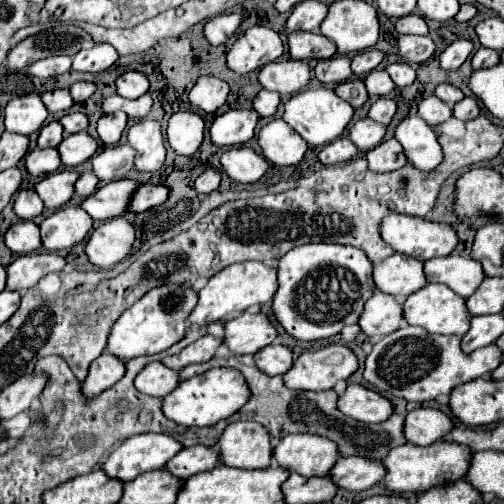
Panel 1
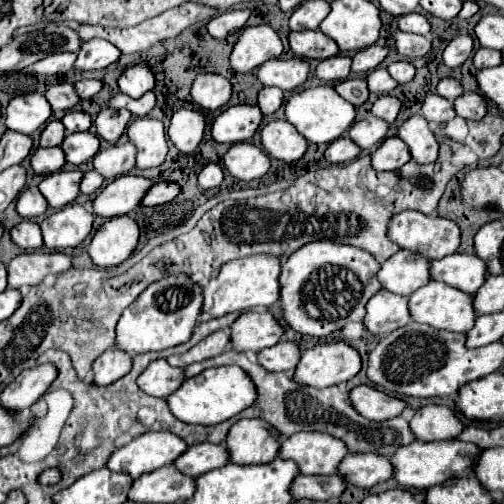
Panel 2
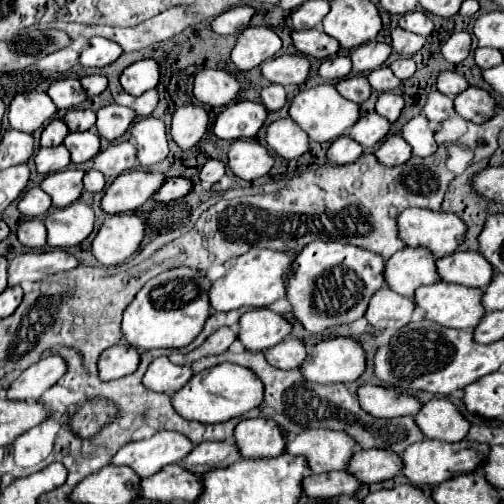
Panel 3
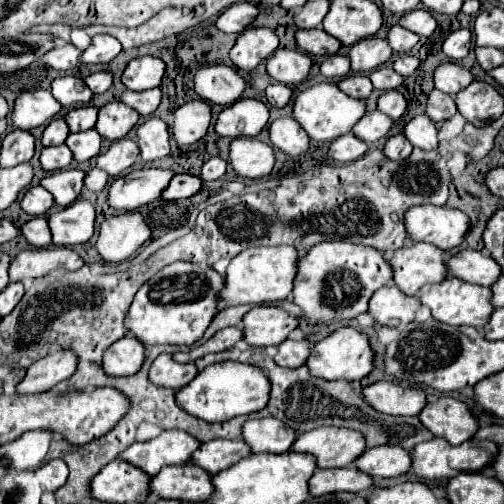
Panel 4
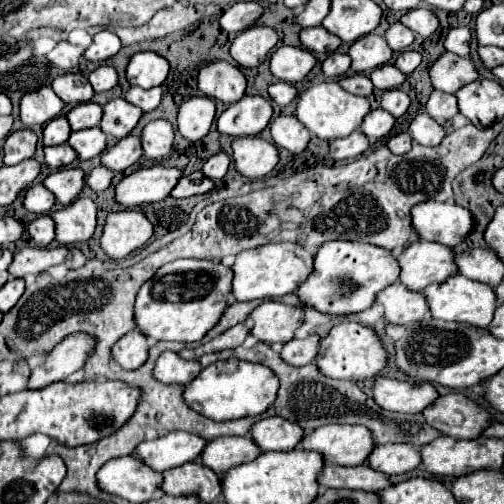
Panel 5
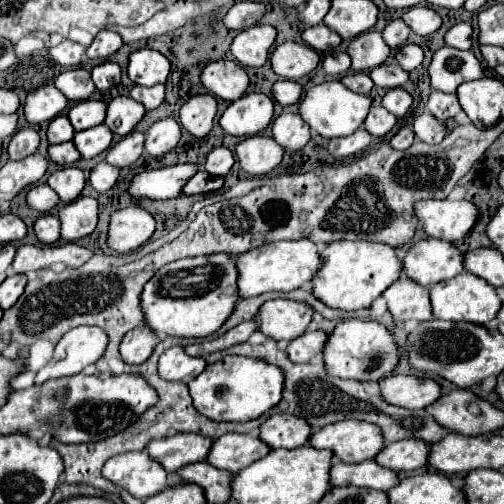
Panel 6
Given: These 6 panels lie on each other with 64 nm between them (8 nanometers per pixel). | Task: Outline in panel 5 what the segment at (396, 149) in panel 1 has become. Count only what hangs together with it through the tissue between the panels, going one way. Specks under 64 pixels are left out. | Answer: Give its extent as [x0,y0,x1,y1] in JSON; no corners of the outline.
[386,132,412,156]

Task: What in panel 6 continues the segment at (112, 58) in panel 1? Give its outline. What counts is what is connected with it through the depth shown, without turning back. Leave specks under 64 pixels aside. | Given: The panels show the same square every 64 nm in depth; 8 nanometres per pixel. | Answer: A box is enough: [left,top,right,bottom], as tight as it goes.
[86,30,124,60]

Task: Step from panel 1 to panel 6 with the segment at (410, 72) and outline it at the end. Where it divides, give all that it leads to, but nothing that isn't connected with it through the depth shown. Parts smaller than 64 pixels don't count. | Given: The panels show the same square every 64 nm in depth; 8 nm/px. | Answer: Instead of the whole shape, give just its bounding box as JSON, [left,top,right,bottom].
[394,44,424,72]

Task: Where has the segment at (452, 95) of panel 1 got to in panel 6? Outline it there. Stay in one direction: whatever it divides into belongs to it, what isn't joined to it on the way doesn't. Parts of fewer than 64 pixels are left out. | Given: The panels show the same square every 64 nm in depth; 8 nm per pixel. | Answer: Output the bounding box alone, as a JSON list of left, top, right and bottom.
[428,46,484,92]

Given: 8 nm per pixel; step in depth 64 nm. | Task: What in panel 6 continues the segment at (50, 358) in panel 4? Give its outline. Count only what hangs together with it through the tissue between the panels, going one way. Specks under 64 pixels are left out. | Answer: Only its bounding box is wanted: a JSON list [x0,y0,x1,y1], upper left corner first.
[34,326,106,384]

